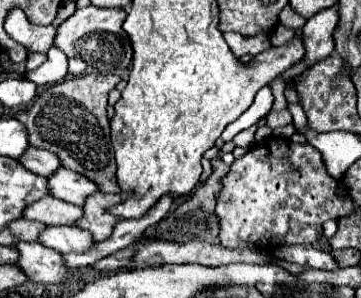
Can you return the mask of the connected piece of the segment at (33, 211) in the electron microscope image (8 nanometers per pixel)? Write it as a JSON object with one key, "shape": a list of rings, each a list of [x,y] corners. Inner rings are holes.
{"shape":[[[44,196],[24,210],[24,218],[38,220],[48,226],[72,226],[82,218],[82,208],[66,204],[54,196]]]}

